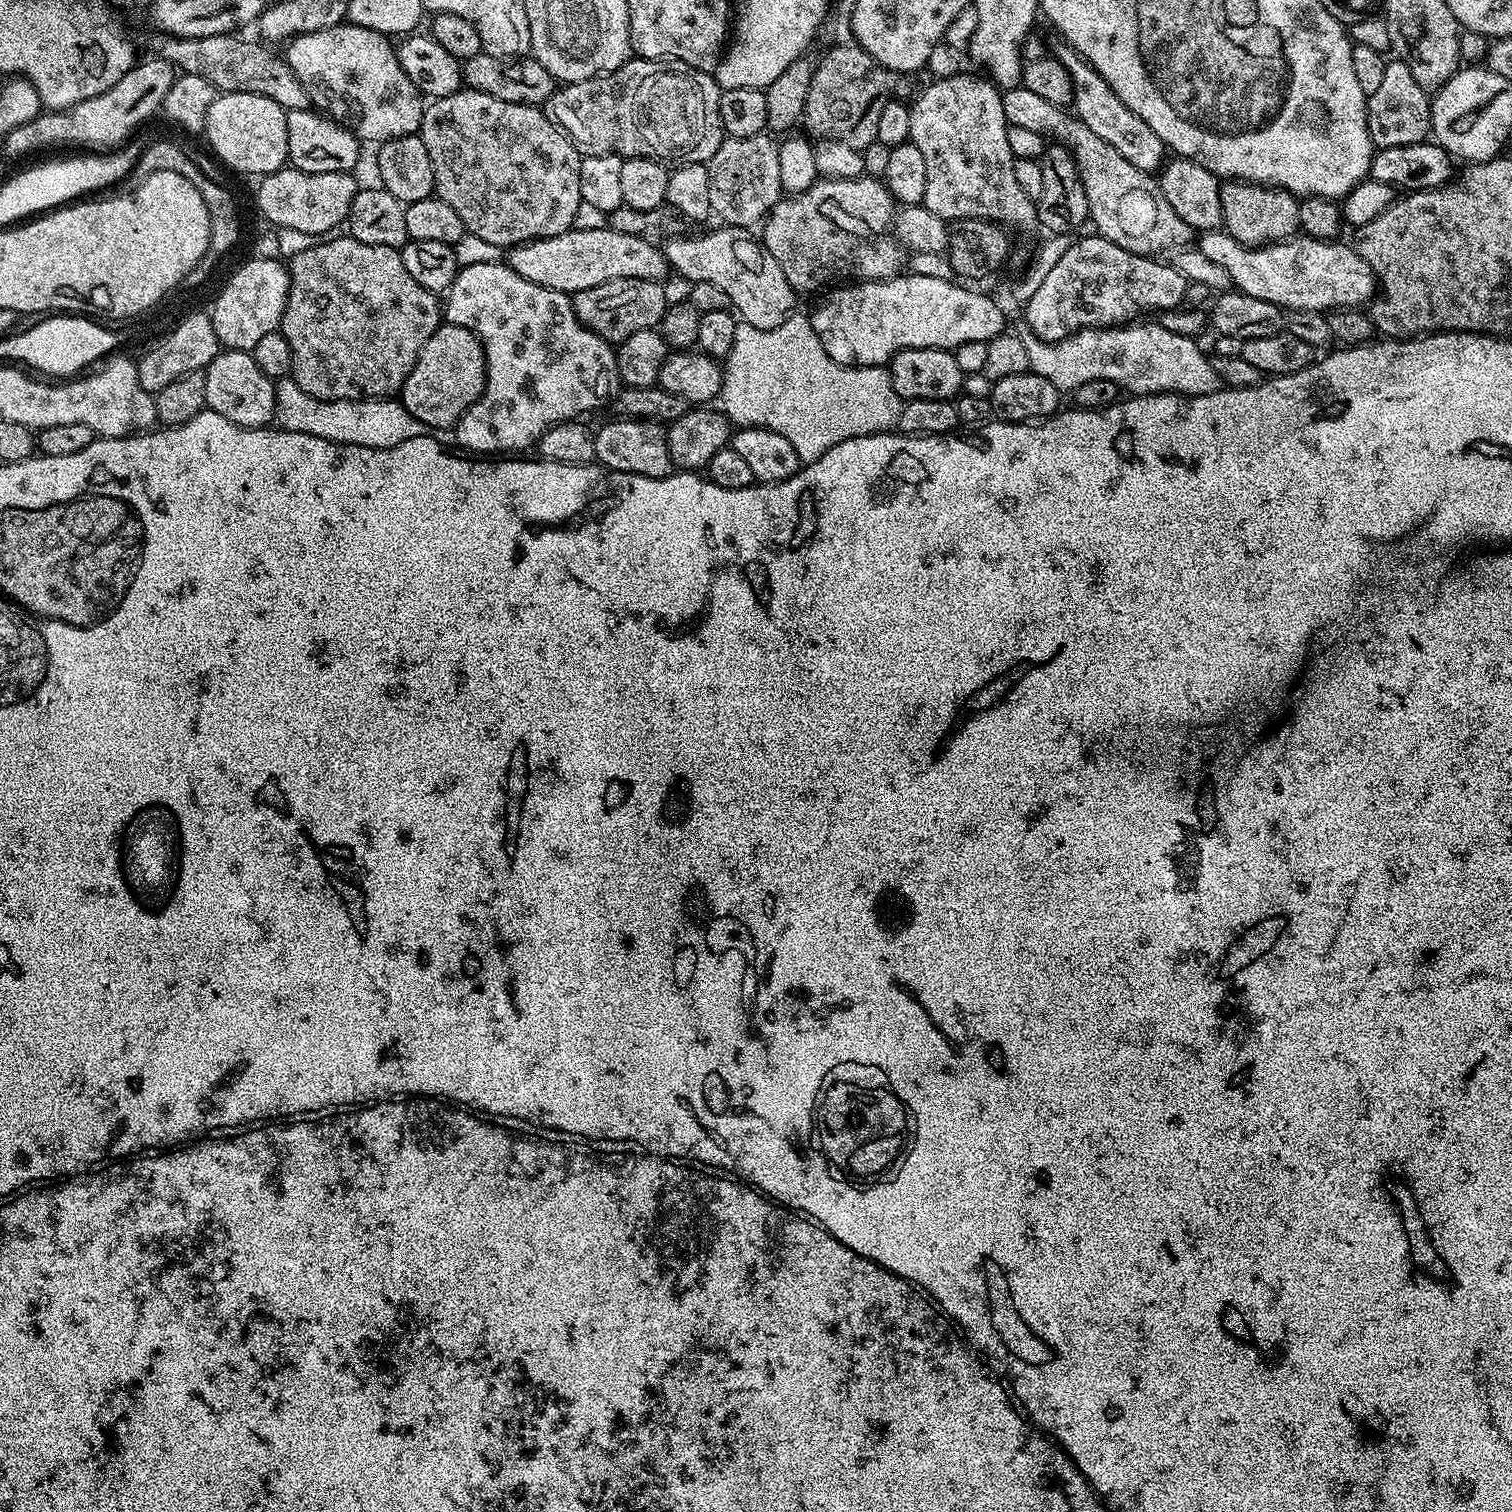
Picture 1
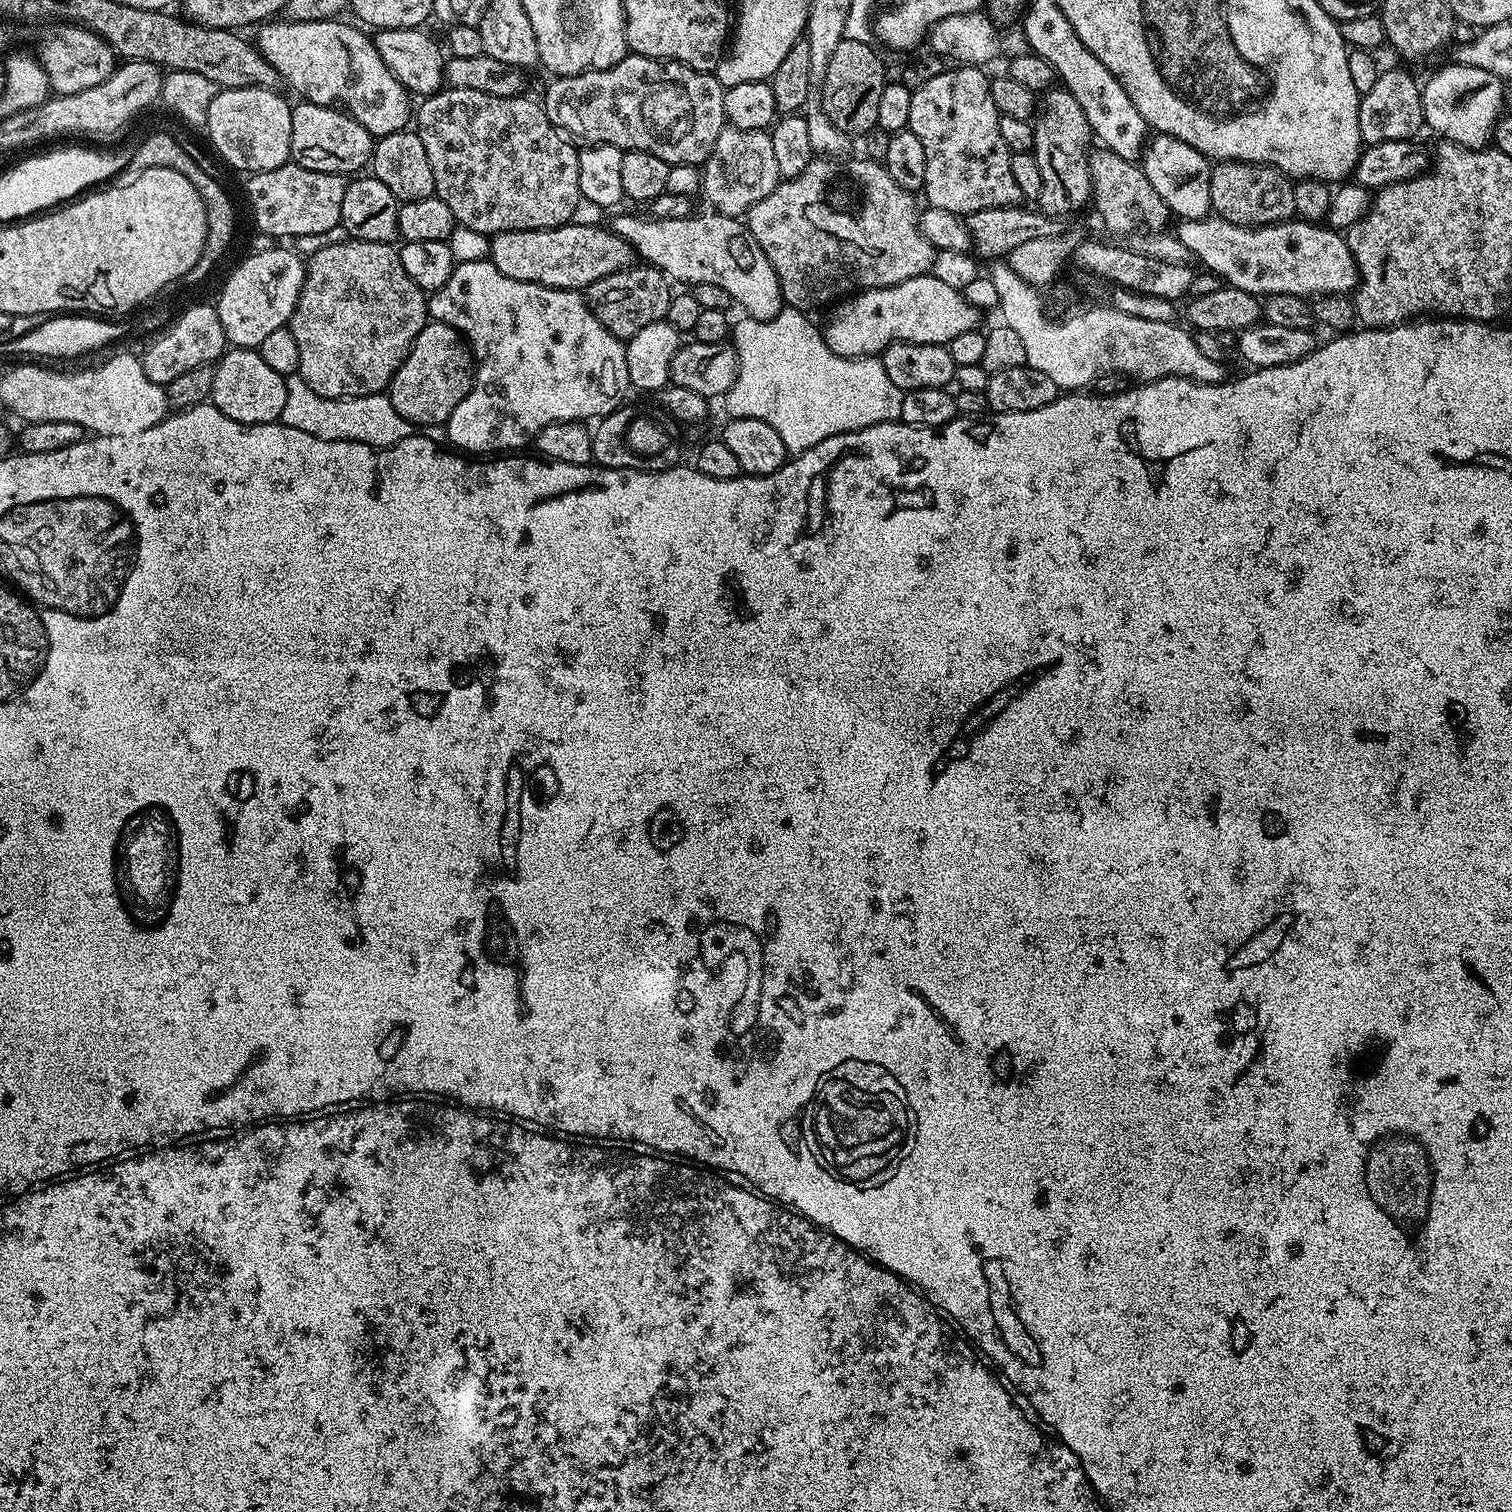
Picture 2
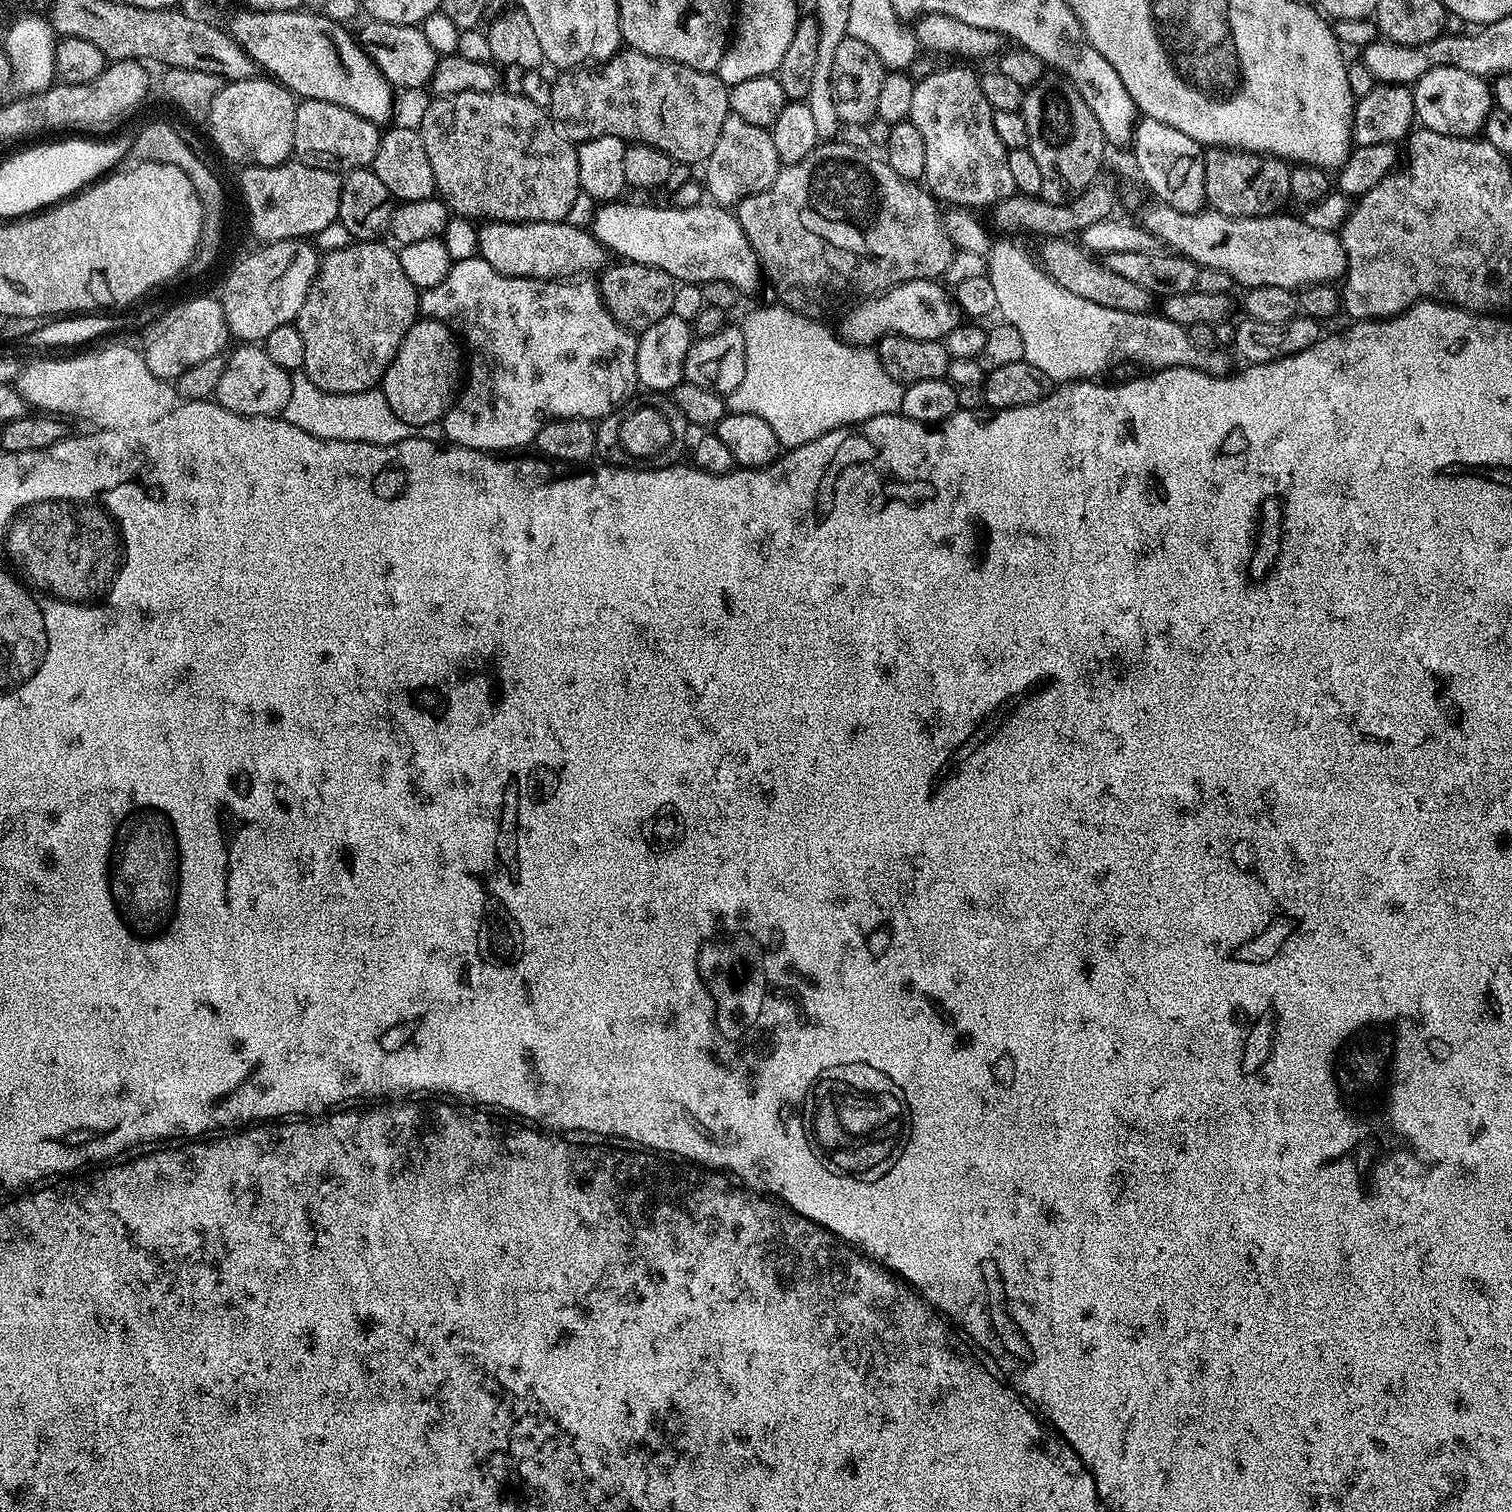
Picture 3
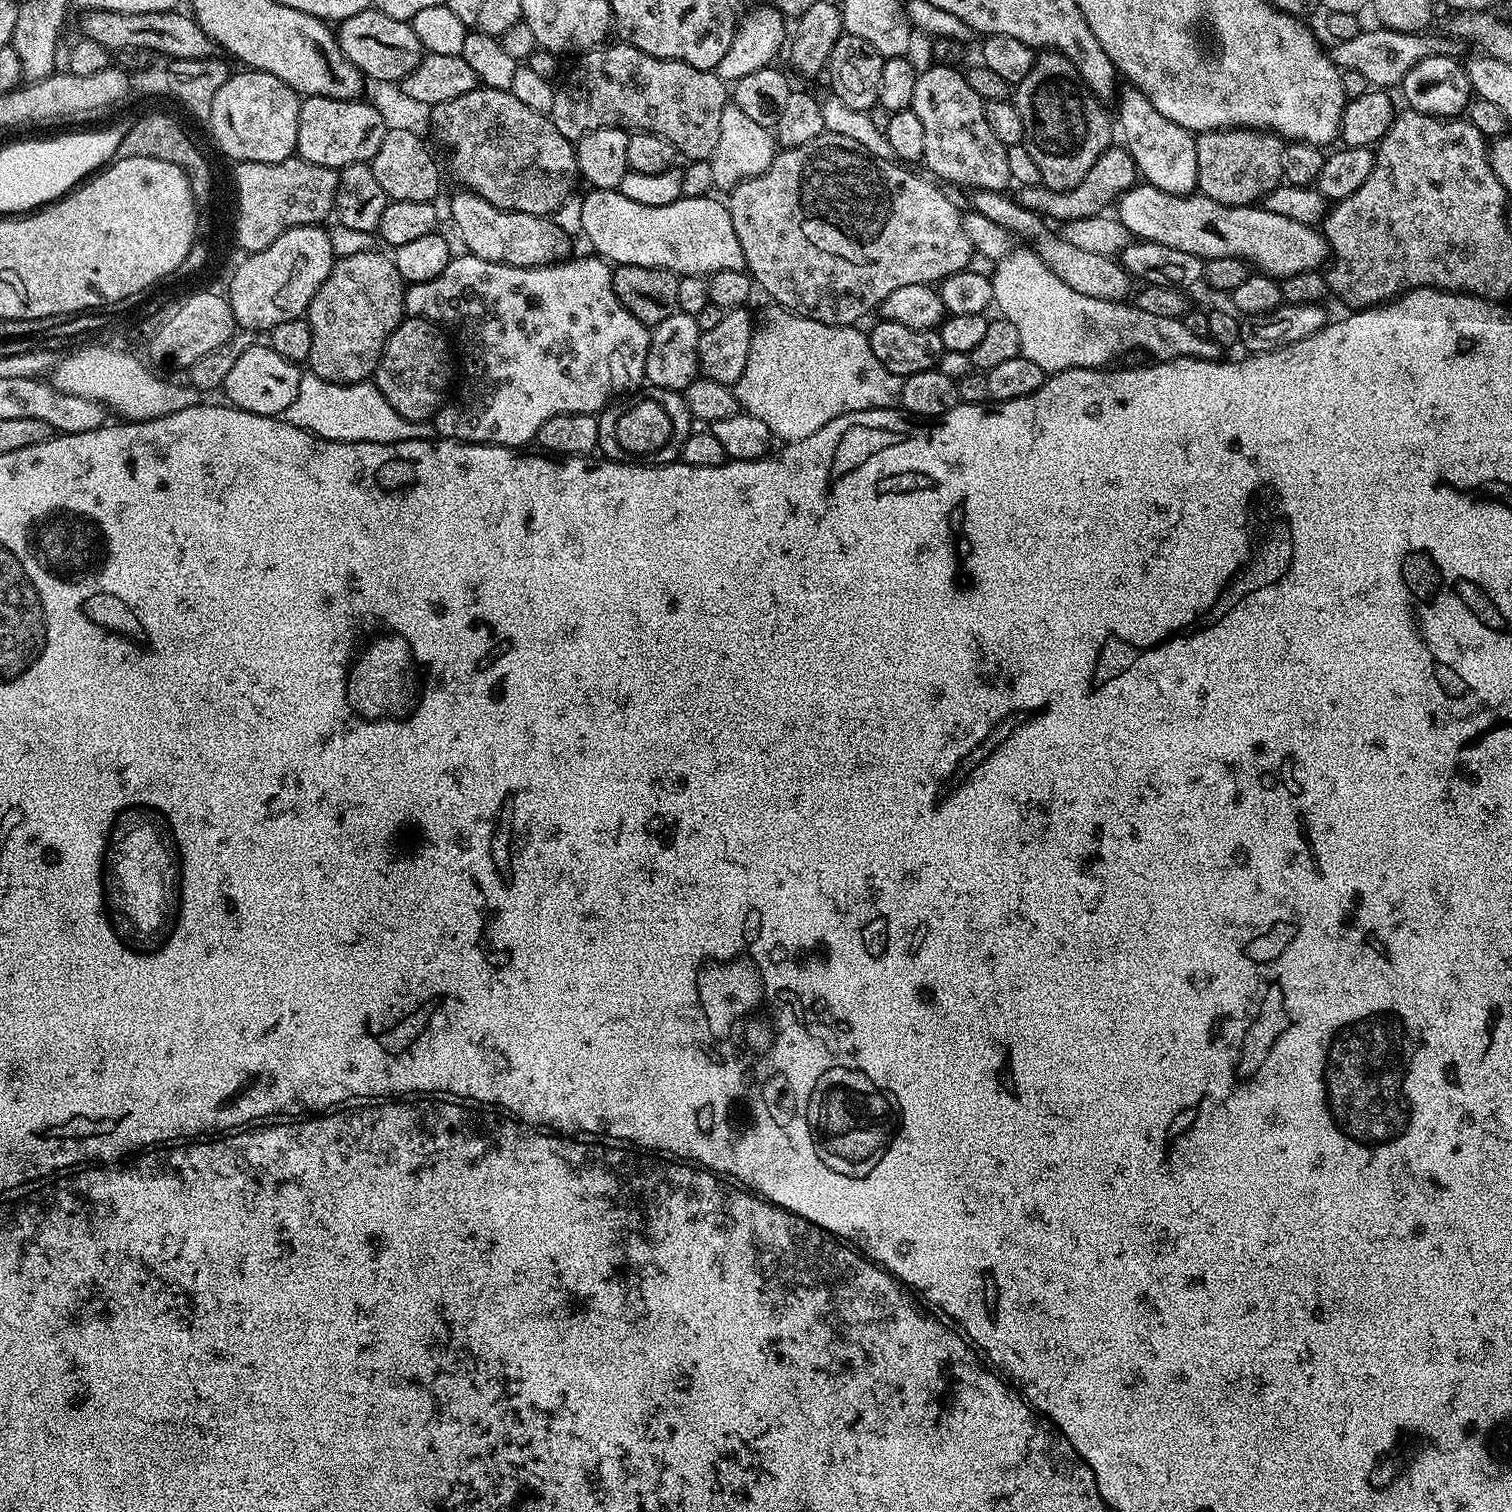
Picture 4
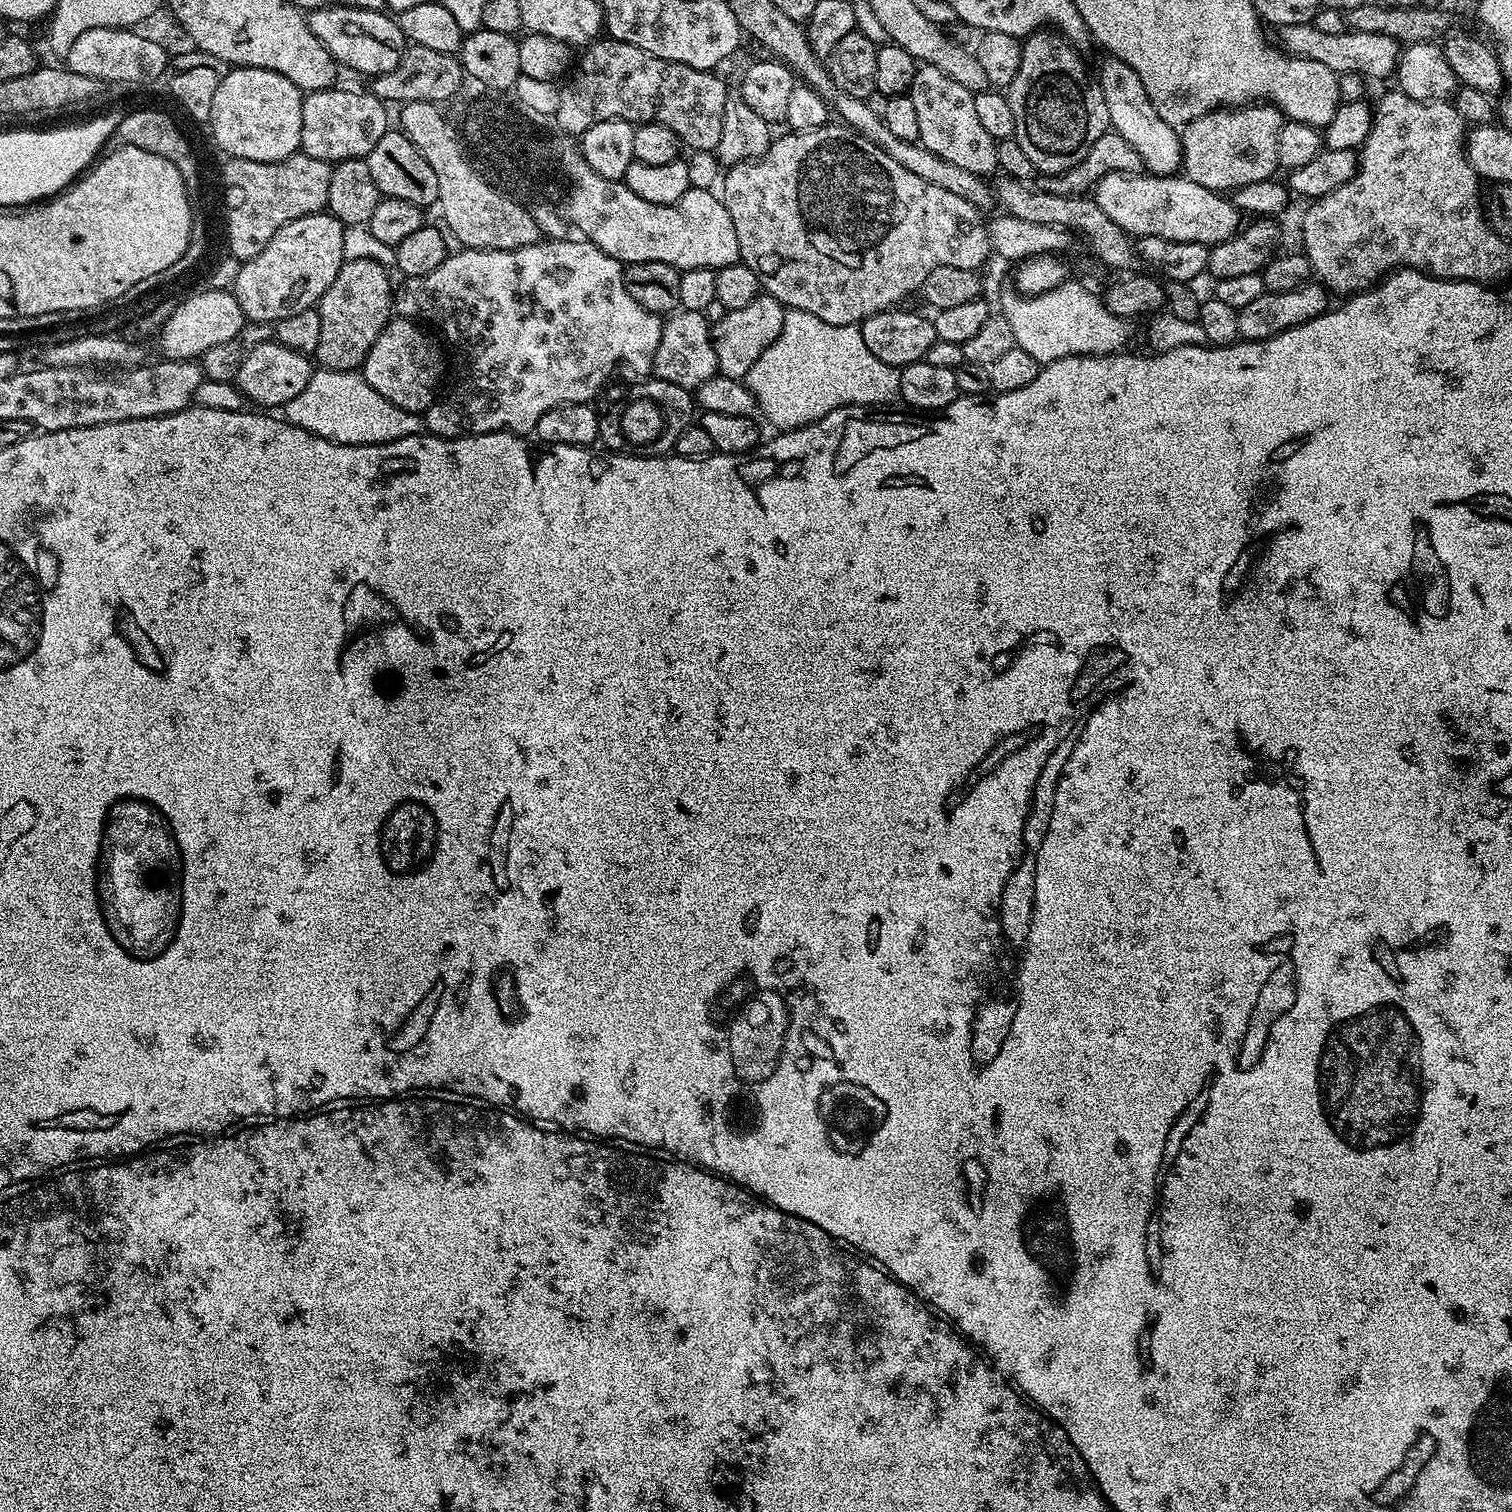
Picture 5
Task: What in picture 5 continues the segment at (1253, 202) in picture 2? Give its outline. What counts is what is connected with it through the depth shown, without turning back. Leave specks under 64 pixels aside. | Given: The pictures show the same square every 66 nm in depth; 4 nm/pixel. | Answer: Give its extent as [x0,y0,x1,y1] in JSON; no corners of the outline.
[1180,102,1286,194]

